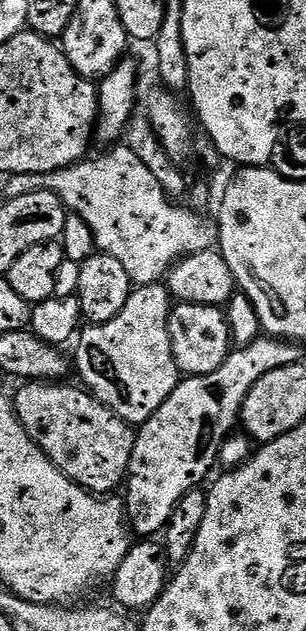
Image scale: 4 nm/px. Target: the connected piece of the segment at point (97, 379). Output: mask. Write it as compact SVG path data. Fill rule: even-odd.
M166 284L141 285L132 288L125 307L119 314L104 325L88 324L78 334L79 346L75 349L75 365L79 368L79 377L92 397L105 407L109 407L116 415L132 427L138 427L148 421L169 399L172 391L179 386L181 374L173 359L173 347L169 343L169 315L173 308L173 298L167 292Z

